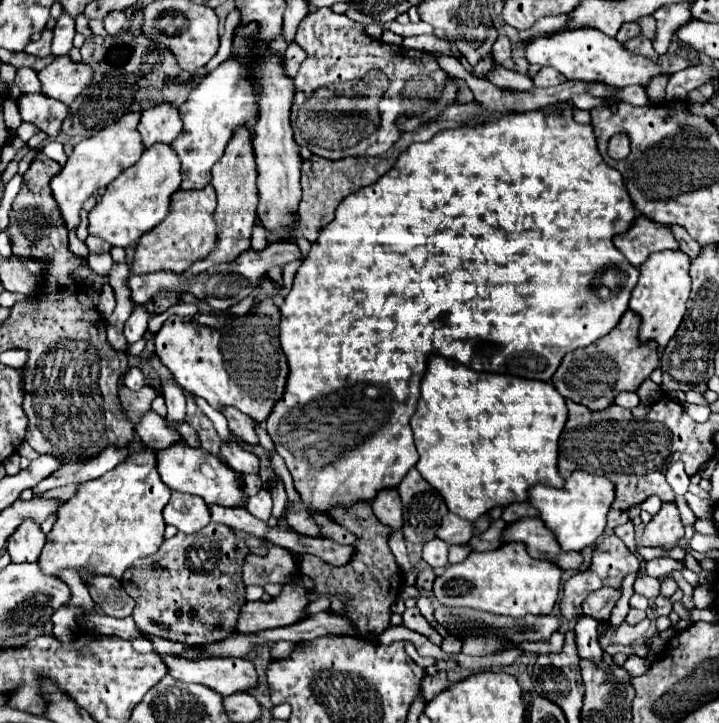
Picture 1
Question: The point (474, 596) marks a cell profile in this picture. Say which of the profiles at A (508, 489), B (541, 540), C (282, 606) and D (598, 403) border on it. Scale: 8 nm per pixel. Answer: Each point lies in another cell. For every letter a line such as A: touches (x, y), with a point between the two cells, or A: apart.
A: apart
B: touches (533, 556)
C: apart
D: apart

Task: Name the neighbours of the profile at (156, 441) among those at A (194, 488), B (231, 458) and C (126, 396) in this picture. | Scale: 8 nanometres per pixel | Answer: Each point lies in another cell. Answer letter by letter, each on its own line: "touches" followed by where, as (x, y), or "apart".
A: touches (168, 446)
B: apart
C: touches (141, 417)

